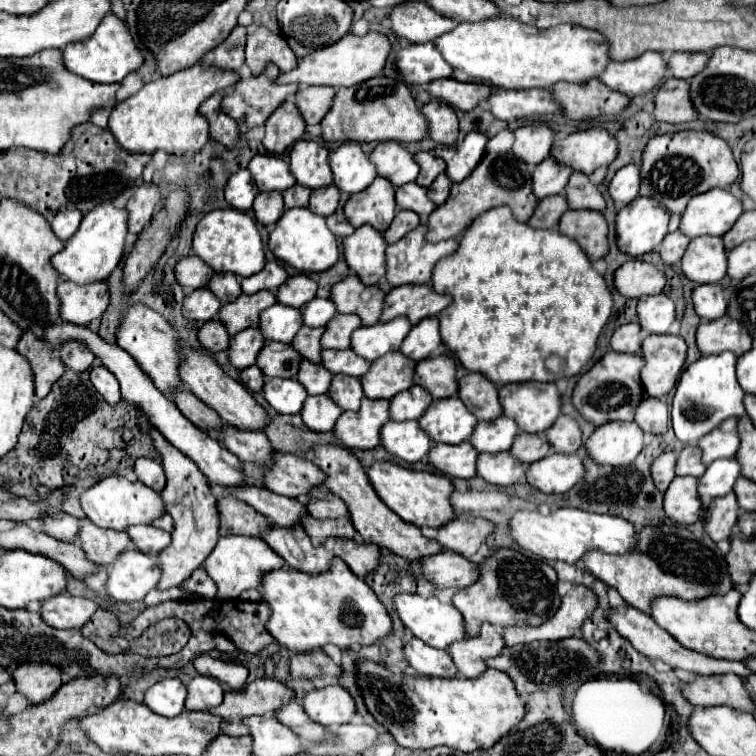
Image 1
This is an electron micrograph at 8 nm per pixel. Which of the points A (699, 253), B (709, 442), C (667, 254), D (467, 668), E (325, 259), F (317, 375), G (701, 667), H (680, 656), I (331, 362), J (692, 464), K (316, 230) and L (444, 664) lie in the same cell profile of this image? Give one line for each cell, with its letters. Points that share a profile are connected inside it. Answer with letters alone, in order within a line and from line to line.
A
B
C
D
E K
F
G H
I
J
L

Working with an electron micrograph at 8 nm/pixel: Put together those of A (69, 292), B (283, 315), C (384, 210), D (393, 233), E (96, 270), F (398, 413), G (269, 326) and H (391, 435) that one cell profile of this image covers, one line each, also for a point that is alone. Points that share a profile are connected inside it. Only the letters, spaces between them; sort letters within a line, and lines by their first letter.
A
B G
C
D
E
F
H

